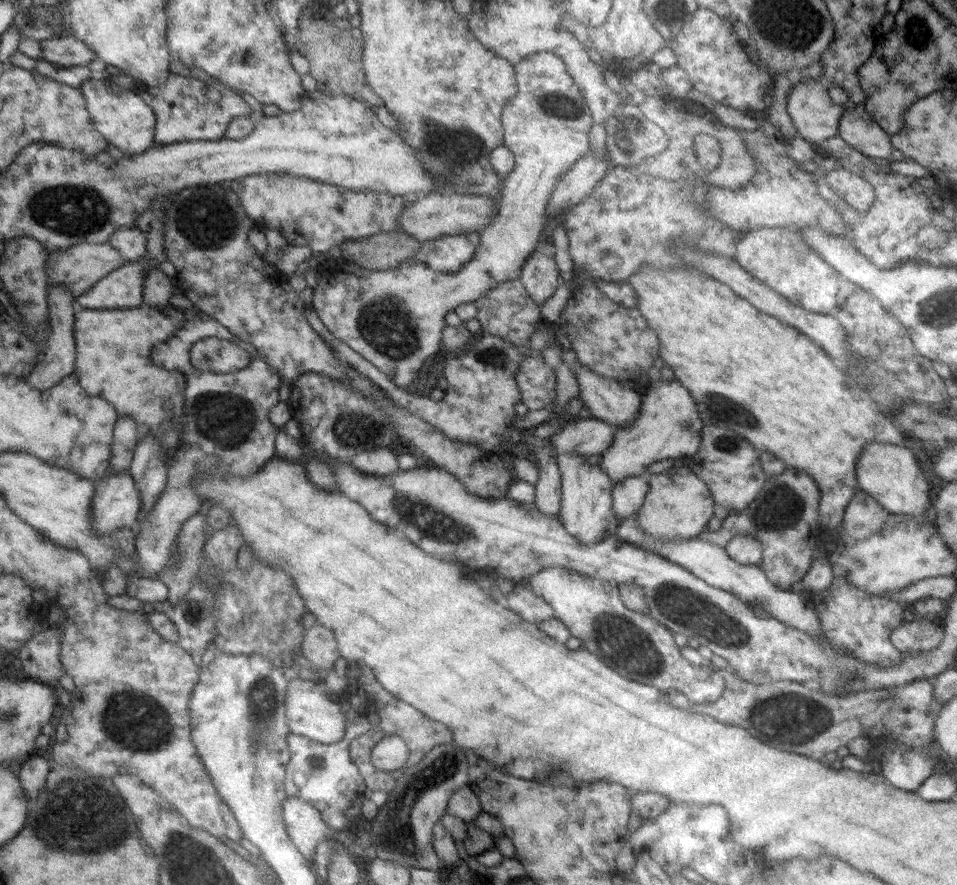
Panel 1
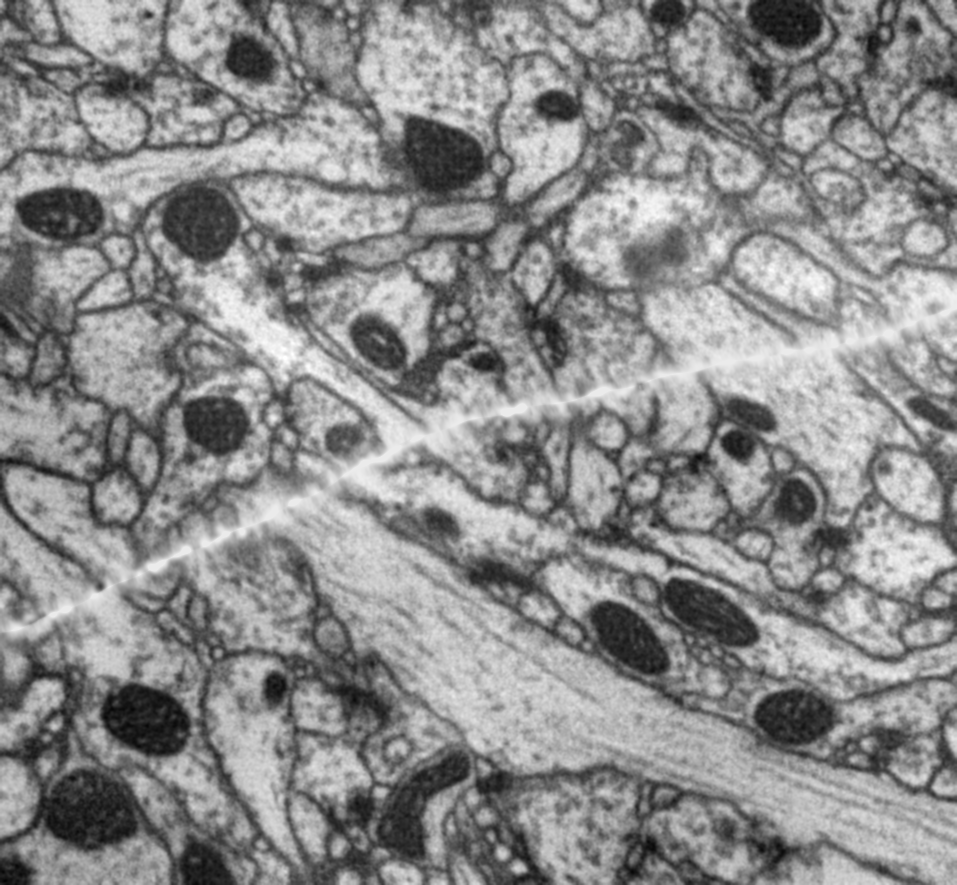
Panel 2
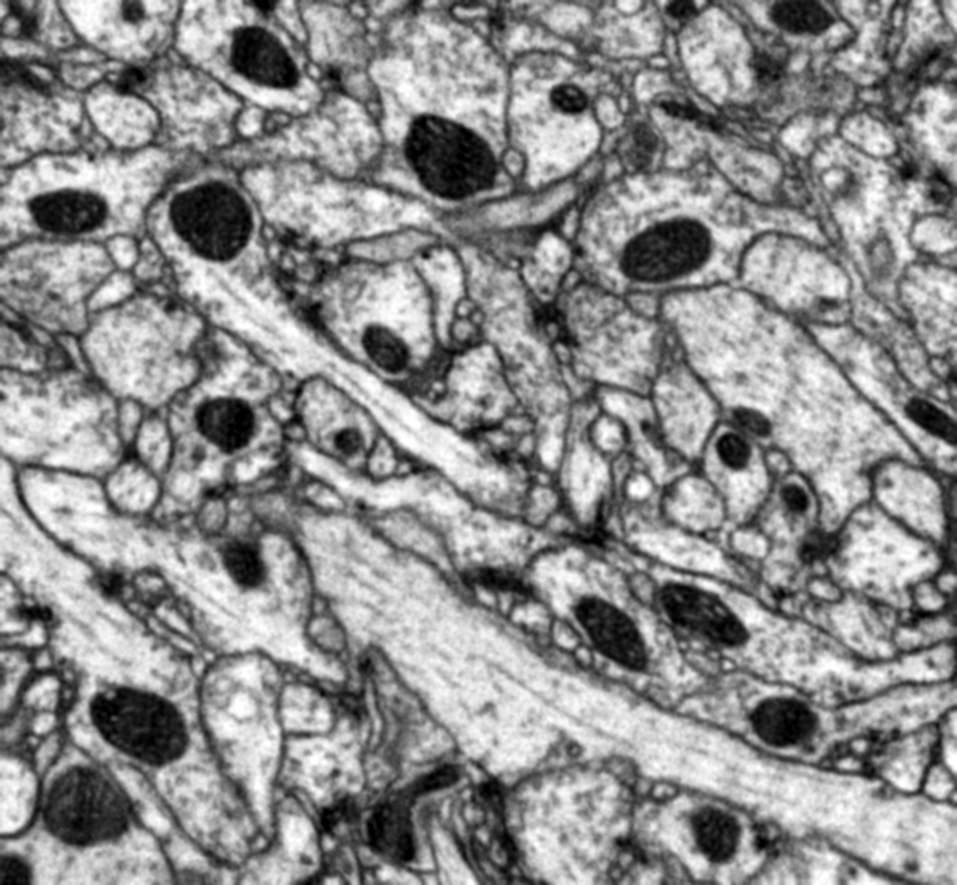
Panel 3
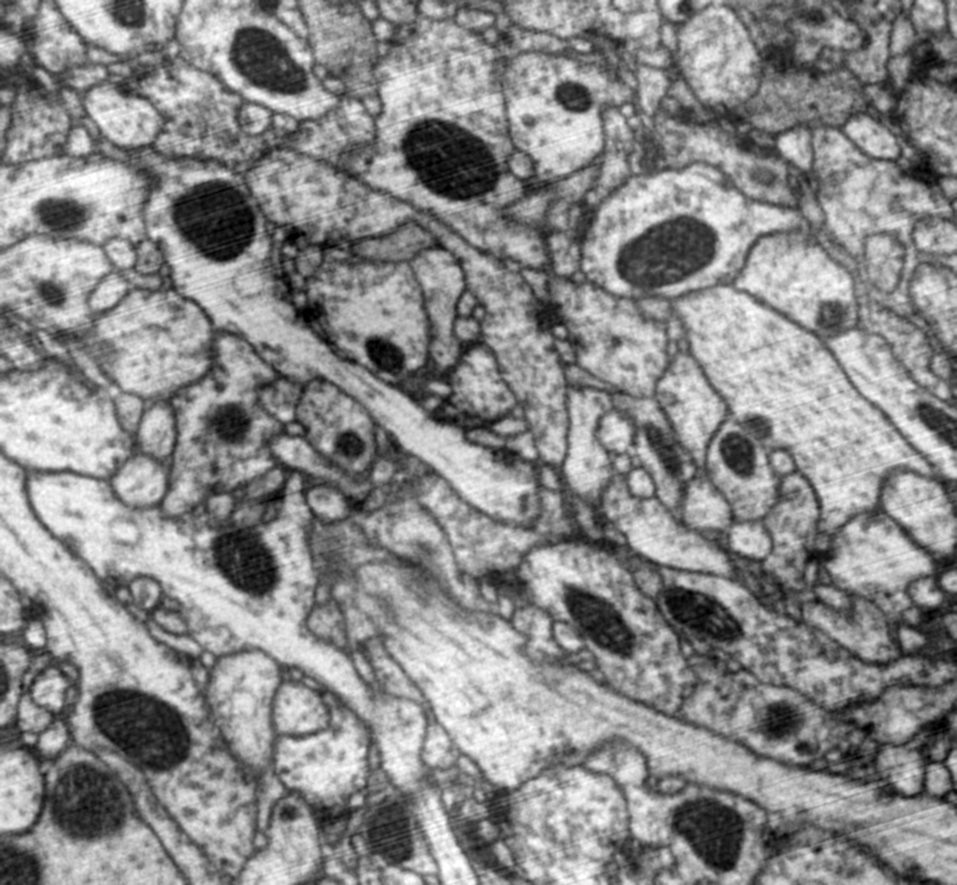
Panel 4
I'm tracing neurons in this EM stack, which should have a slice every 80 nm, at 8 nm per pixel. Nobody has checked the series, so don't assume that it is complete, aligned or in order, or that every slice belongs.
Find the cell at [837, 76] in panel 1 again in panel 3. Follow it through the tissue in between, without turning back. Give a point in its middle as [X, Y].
[867, 5]

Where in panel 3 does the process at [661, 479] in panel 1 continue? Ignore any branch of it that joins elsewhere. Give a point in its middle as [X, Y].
[692, 503]

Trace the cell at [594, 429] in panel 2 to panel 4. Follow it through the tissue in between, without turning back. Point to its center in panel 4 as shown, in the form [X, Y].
[616, 431]

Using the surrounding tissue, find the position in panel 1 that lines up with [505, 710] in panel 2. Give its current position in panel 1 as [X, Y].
[497, 713]

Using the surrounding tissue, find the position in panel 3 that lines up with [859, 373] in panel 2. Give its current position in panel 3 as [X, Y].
[851, 377]

